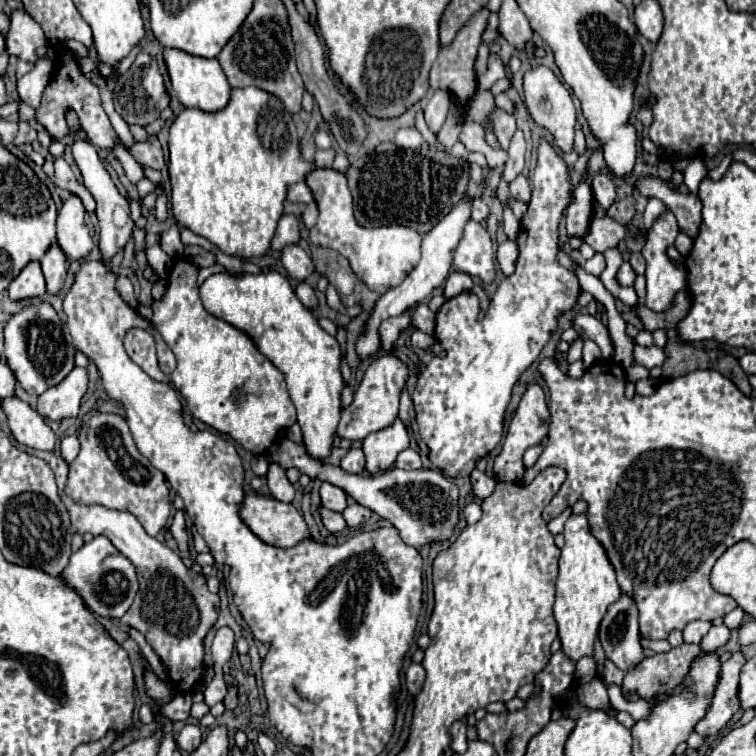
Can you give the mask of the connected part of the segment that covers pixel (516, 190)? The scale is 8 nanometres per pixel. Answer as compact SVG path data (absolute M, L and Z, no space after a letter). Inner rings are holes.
M519 174L513 182L511 182L511 194L513 194L513 198L515 200L521 200L521 202L529 202L529 198L531 198L531 186L529 186L529 180L527 180L527 176L523 176L523 174Z

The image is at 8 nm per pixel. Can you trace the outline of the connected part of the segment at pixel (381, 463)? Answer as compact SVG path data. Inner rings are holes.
M397 420L389 428L371 432L363 440L363 452L367 458L365 470L369 474L379 474L389 470L395 464L399 452L403 452L407 446L409 446L409 434L401 424L401 420Z

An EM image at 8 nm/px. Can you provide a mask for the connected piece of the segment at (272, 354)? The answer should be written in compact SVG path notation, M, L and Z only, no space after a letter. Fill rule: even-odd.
M271 270L243 276L217 272L199 286L199 294L209 314L247 332L257 348L283 372L297 410L297 424L303 430L307 454L315 460L329 458L341 418L339 398L343 378L339 370L339 342L317 324L311 310L299 302L291 284L279 272Z

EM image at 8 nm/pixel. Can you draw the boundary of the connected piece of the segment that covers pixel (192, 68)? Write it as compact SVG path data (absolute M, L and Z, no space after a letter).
M165 48L163 56L165 56L173 90L185 108L199 108L203 112L219 112L229 104L233 88L229 86L227 76L215 58L211 60L199 58L199 56L191 56L187 52L173 50L173 48Z

